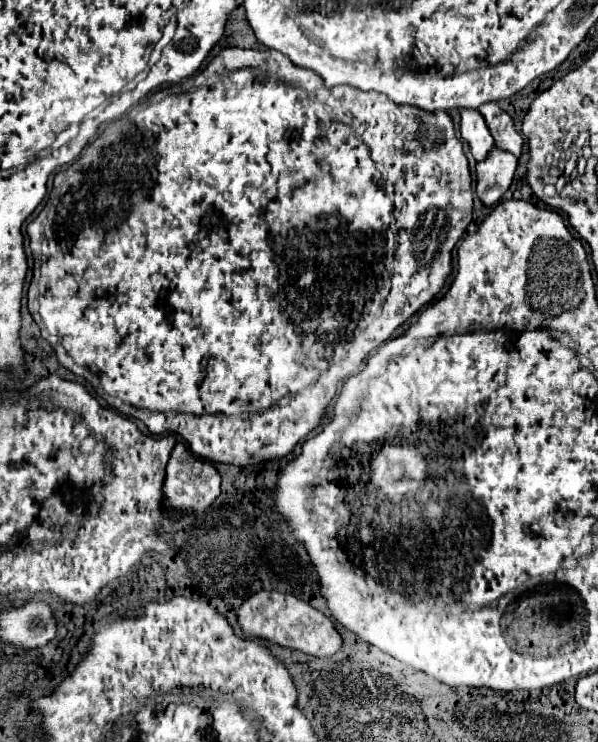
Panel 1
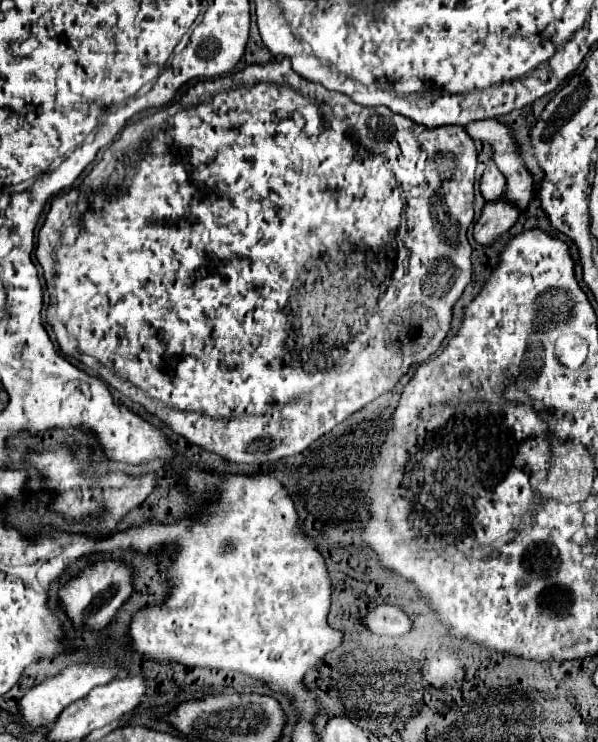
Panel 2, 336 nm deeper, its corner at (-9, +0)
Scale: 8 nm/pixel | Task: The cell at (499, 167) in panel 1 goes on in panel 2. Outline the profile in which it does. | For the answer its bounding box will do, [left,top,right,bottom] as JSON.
[473,199,519,247]

